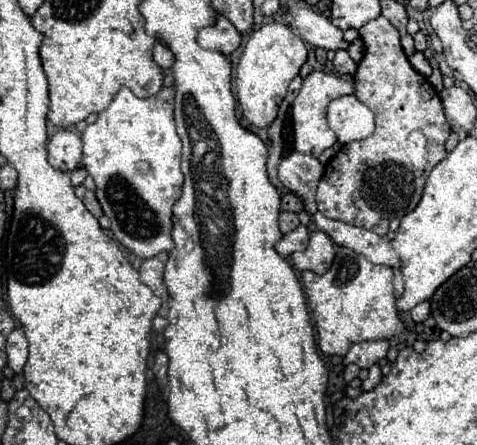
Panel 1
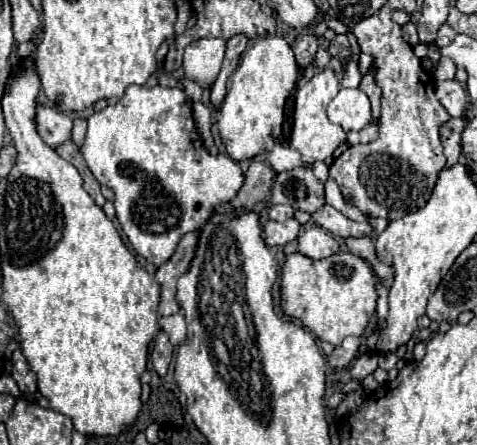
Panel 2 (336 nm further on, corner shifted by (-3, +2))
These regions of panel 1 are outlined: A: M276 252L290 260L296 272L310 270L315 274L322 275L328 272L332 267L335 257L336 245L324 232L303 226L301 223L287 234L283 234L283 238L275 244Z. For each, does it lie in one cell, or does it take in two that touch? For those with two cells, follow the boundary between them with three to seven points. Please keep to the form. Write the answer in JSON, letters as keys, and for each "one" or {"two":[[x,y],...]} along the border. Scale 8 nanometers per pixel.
{"A":{"two":[[310,229],[305,247],[299,251],[294,251],[288,258]]}}

